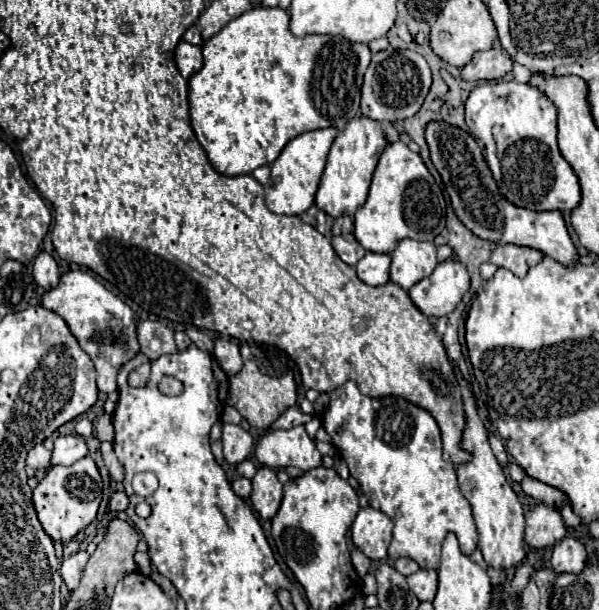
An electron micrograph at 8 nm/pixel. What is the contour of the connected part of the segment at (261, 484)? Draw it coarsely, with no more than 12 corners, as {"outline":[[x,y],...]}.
{"outline":[[261,467],[251,479],[251,503],[261,519],[273,519],[283,485]]}

